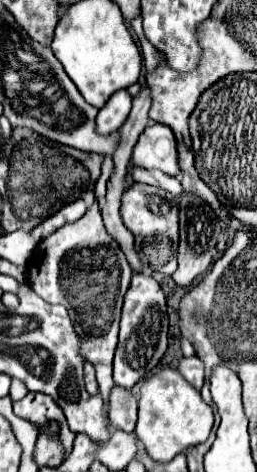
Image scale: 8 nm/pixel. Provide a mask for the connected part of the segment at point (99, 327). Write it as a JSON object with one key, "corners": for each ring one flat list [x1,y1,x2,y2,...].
{"corners":[[97,201,79,221,63,225,57,229,57,233,51,233,47,239,43,239,33,263,27,263,29,287,45,301,61,303,69,311,77,335,81,337,81,355,95,367,99,391,105,403,109,399,111,387,115,385,111,377,111,365,117,345,123,295,127,293,131,277,133,271,123,251,103,225]]}

